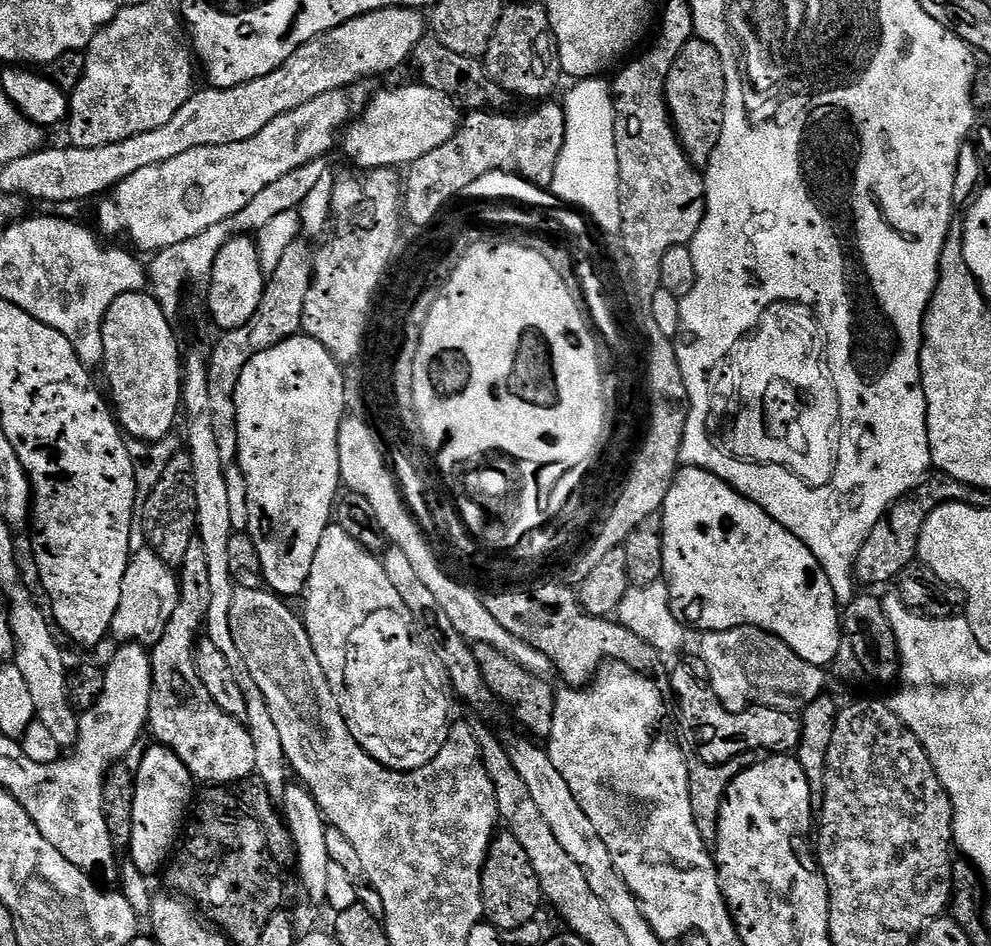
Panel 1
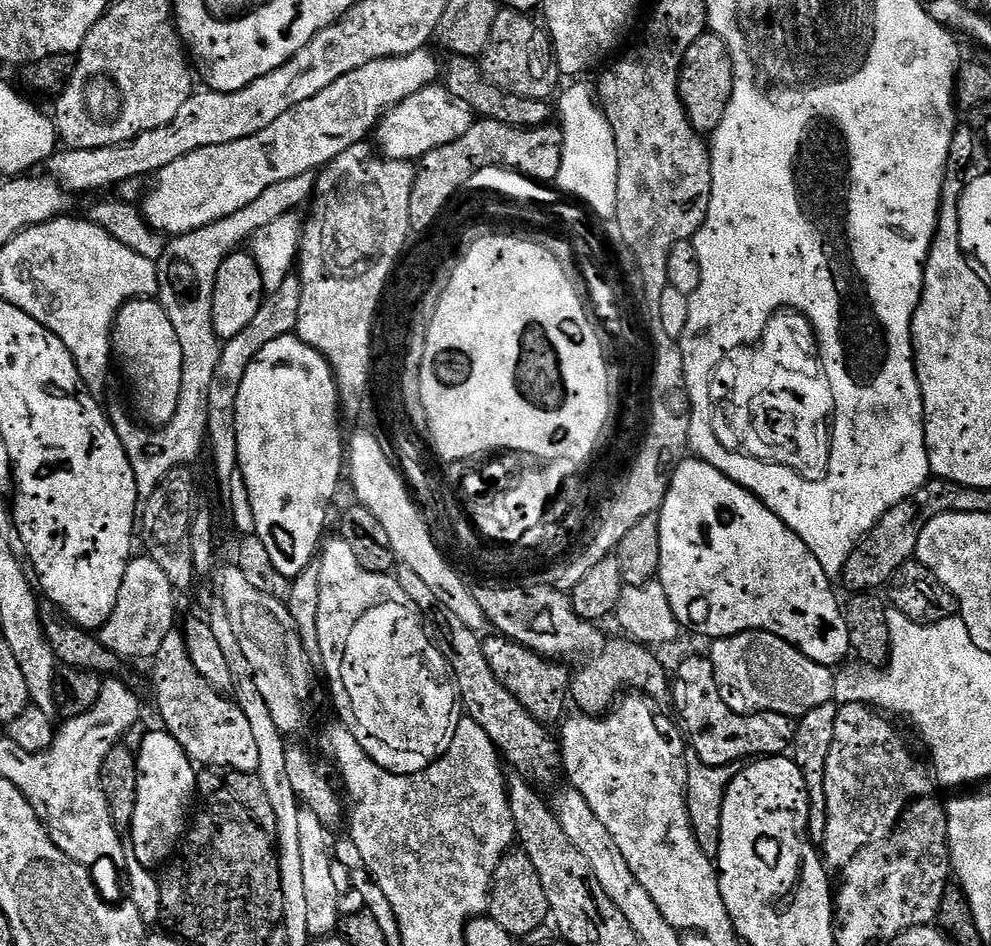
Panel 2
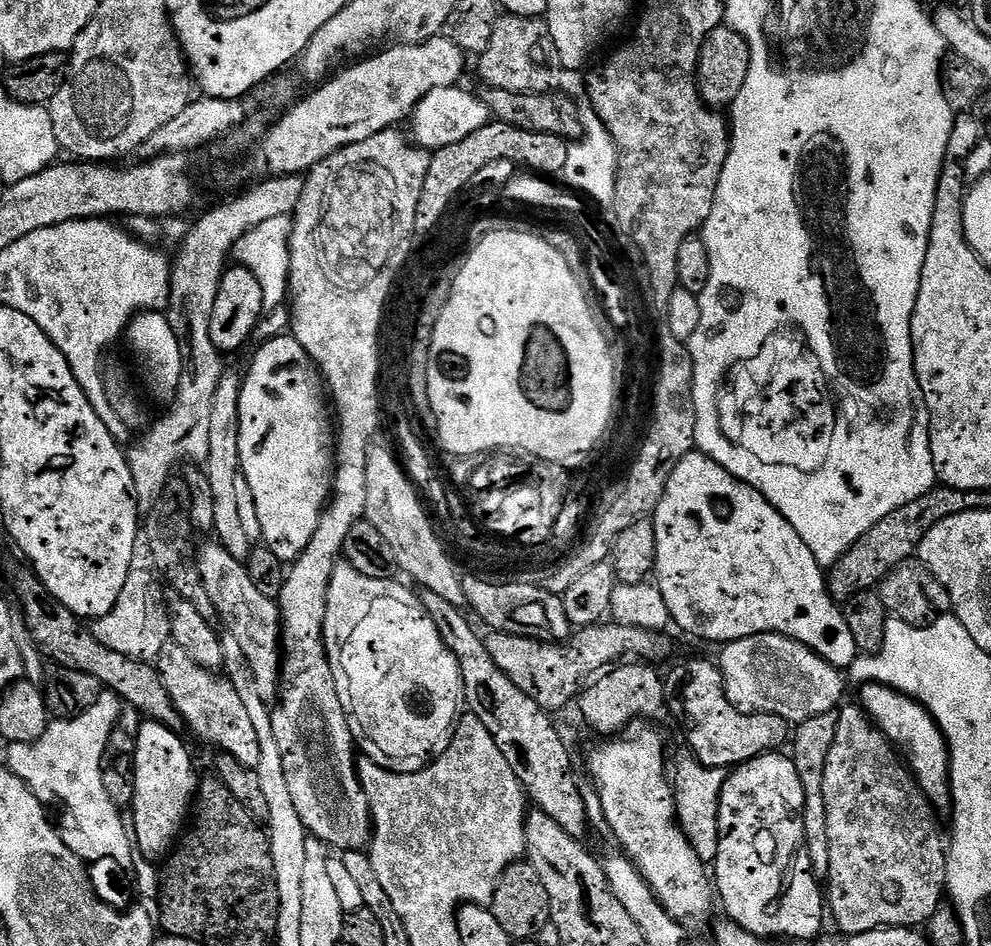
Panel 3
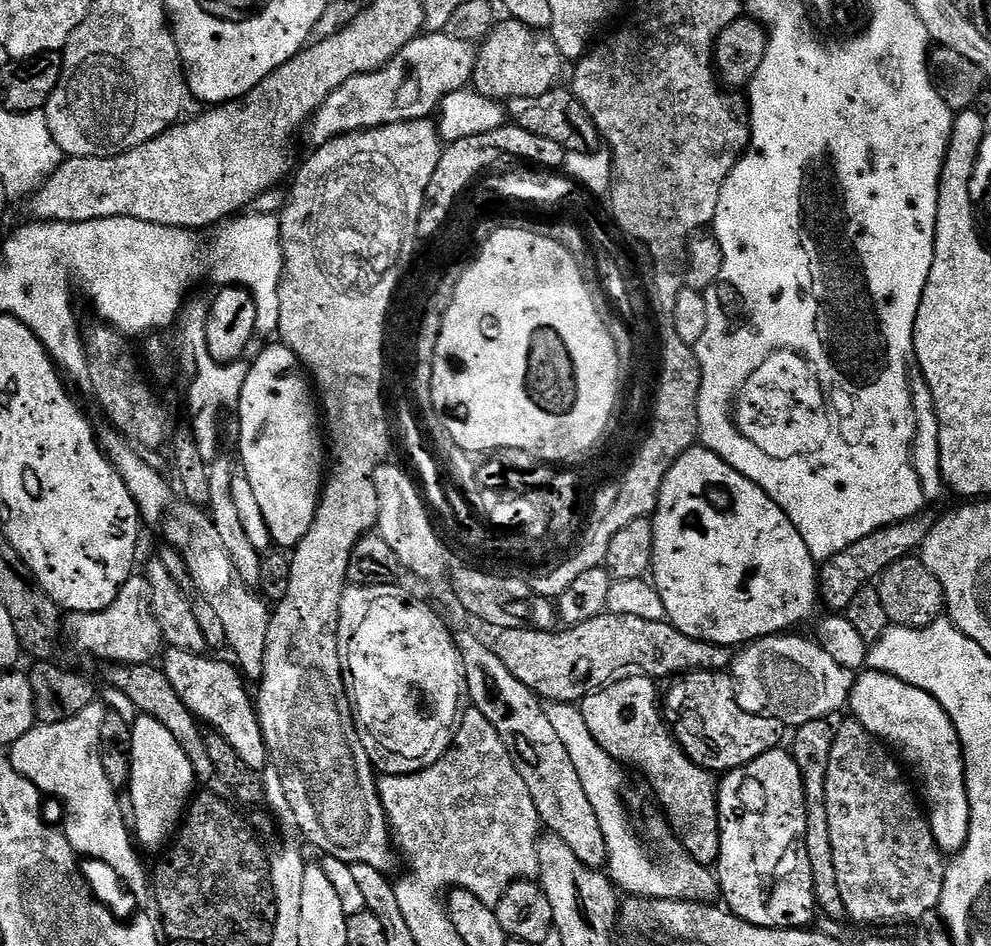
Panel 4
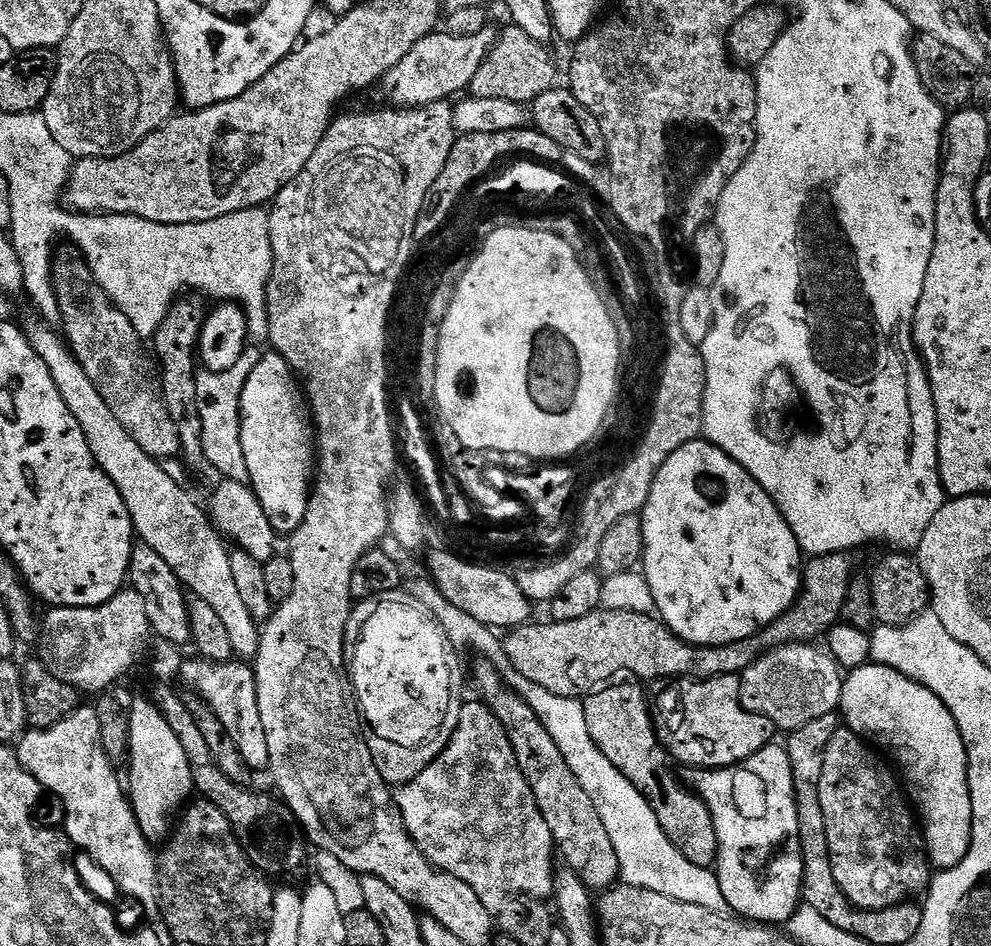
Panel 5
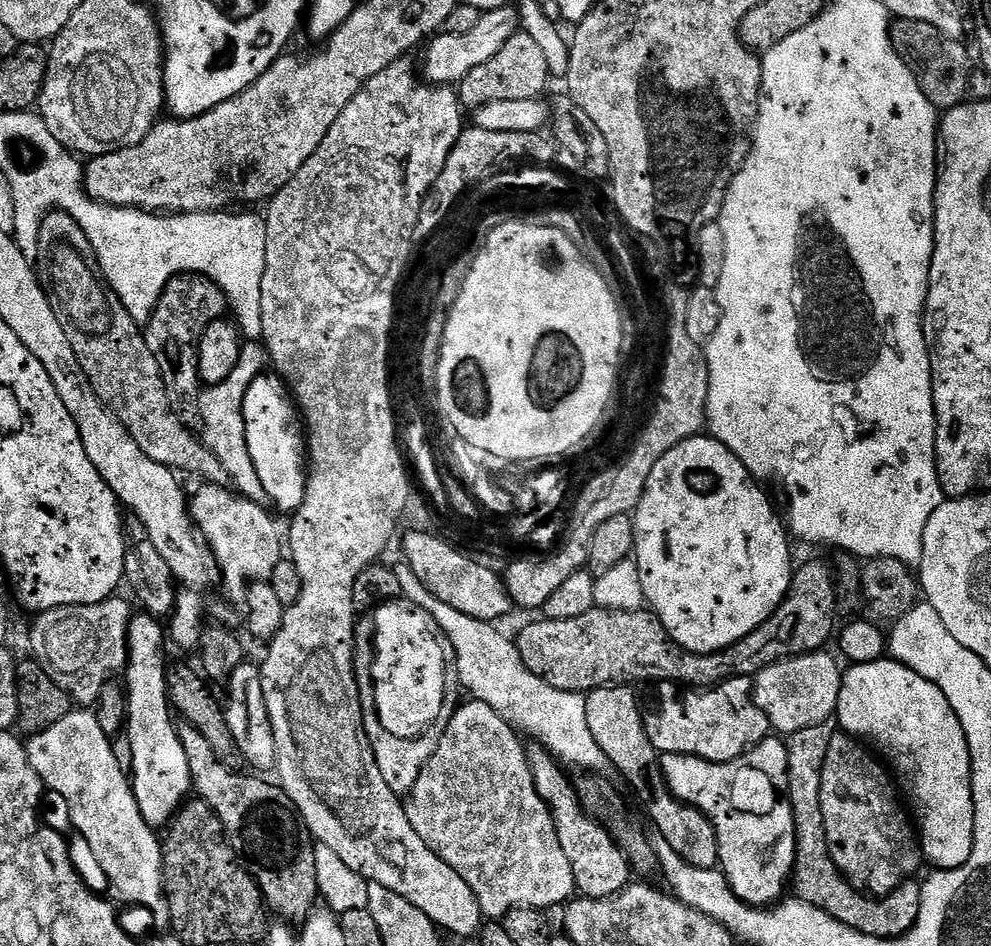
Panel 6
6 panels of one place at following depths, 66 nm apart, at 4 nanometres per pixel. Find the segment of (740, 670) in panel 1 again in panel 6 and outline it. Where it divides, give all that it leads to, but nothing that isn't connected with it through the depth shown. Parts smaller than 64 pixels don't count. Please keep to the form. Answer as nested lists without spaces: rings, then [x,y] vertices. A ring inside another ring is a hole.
[[[821,650],[811,652],[809,656],[794,656],[791,660],[781,660],[780,663],[762,670],[754,678],[756,705],[766,714],[777,733],[791,734],[806,730],[835,717],[842,668],[836,665],[834,657],[827,656],[826,653],[827,651]]]

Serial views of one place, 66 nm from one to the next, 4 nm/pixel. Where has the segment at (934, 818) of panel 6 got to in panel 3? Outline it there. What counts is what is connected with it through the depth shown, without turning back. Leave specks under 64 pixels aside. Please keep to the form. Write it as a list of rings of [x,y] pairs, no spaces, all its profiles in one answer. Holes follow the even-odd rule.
[[[865,684],[859,689],[859,707],[868,713],[868,717],[882,730],[882,734],[902,753],[911,773],[920,783],[921,790],[928,795],[928,801],[937,810],[948,810],[952,806],[952,771],[950,770],[950,754],[948,753],[948,739],[936,725],[927,708],[923,708],[917,700],[904,696],[898,690],[887,688],[884,684]]]

